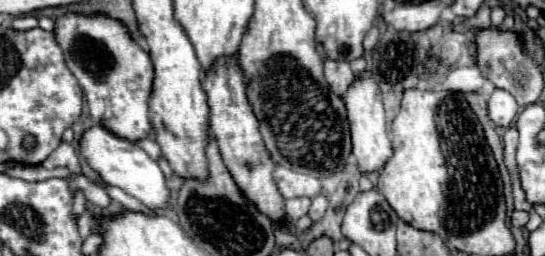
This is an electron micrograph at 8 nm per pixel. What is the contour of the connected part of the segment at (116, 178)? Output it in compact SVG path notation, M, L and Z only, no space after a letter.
M103 126L89 128L81 138L81 154L89 162L89 166L101 176L101 180L109 186L117 186L123 192L131 194L139 202L143 202L149 210L167 210L169 208L169 188L167 178L161 172L159 164L141 148L133 146L129 140L123 140L109 132Z

